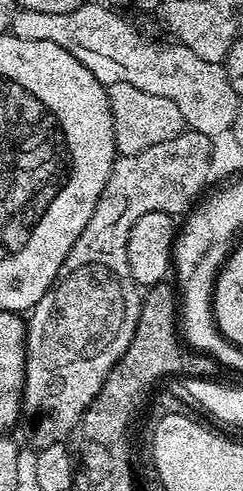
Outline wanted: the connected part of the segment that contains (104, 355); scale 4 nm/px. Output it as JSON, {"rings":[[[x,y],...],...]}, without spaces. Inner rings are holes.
{"rings":[[[186,128],[181,134],[172,136],[172,140],[164,140],[164,144],[152,144],[152,148],[144,148],[144,152],[115,157],[108,184],[104,184],[104,192],[100,192],[100,200],[96,200],[96,208],[88,224],[84,224],[84,232],[80,232],[72,244],[48,292],[44,292],[42,299],[28,314],[25,393],[38,394],[39,398],[38,427],[34,430],[33,449],[39,451],[62,442],[73,430],[75,433],[79,429],[82,413],[88,404],[92,404],[108,372],[128,348],[136,332],[143,296],[128,264],[128,236],[132,232],[132,224],[136,224],[136,220],[148,212],[189,211],[203,197],[202,182],[206,179],[207,155],[210,151],[208,139],[204,132]]]}

